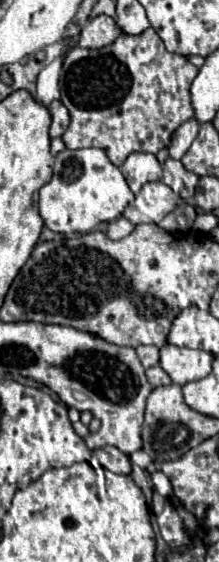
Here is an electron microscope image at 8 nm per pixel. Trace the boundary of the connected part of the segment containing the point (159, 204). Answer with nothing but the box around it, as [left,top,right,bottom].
[124,182,181,224]

